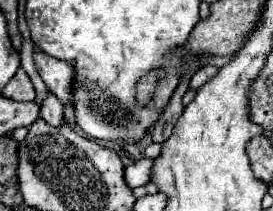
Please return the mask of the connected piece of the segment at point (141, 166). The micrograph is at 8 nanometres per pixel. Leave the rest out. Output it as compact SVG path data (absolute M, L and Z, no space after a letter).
M140 159L132 165L128 165L124 169L124 181L130 189L134 187L140 187L144 183L150 181L150 167L152 167L152 159Z

